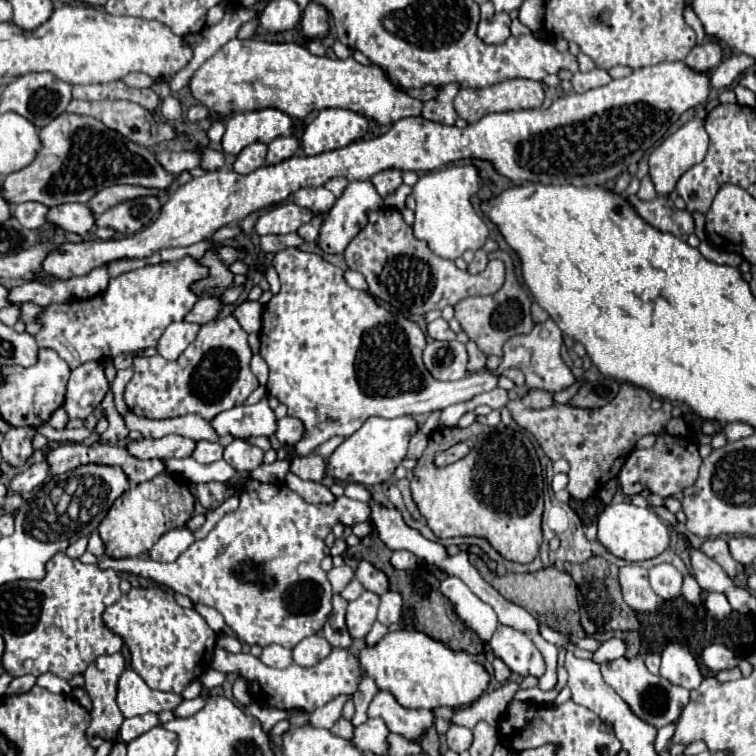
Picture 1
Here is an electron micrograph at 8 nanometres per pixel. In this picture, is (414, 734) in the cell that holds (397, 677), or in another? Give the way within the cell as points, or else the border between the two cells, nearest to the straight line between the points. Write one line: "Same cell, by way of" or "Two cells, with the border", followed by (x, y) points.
Two cells, with the border (381, 691), (390, 692), (398, 701), (398, 704), (401, 704), (404, 708), (432, 711)

